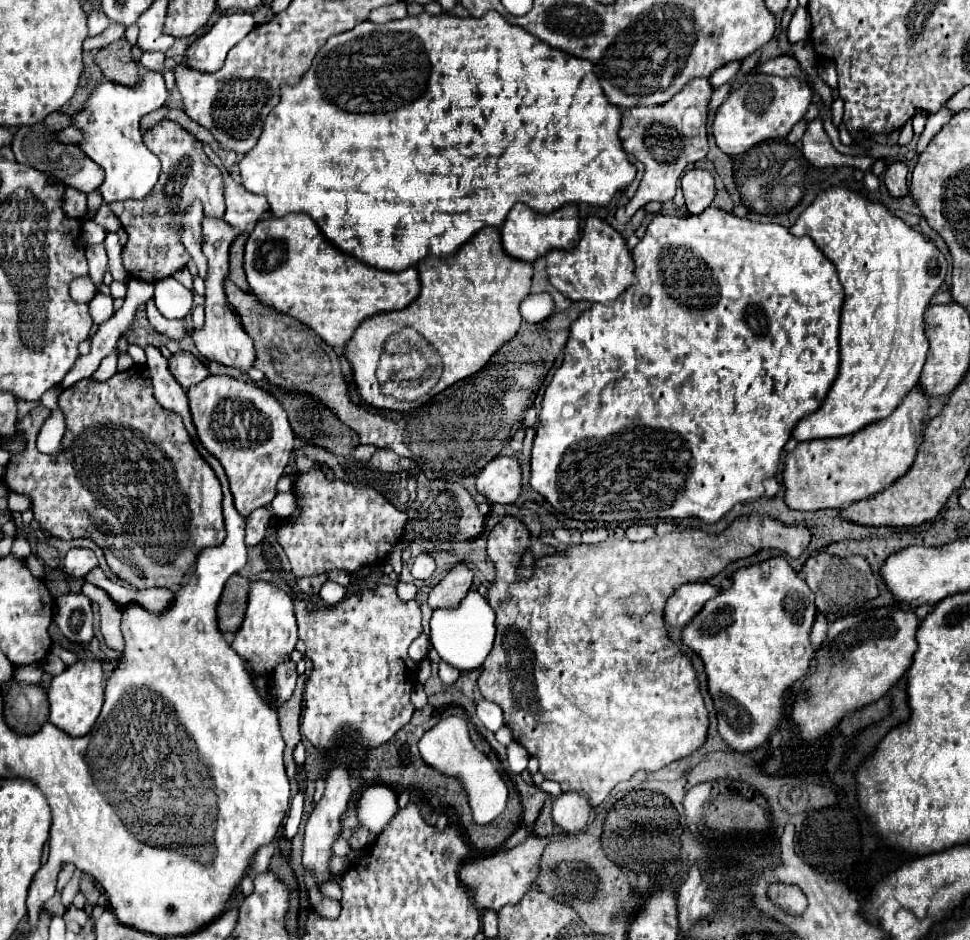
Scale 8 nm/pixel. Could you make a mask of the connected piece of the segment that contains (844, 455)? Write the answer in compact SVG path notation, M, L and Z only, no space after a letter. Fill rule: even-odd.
M915 387L887 419L871 423L859 433L797 443L797 447L787 453L783 469L787 507L797 511L843 509L887 489L913 465L927 409L929 401L925 393Z

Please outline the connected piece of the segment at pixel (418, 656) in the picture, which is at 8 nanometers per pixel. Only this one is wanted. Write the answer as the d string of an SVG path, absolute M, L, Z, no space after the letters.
M423 633L423 635L419 635L419 637L411 643L411 647L409 647L409 657L411 657L415 663L421 663L421 661L427 657L427 649L429 649L429 639L427 639L427 635Z

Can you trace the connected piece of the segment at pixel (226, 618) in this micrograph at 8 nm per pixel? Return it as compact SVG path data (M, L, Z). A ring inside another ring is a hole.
M241 575L229 577L217 605L217 625L221 633L235 633L245 617L249 599L249 581Z

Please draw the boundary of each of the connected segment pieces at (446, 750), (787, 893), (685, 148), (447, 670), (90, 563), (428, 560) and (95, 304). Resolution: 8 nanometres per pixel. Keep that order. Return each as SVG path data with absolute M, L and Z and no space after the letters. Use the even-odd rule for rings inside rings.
M458 716L441 718L419 741L419 751L421 751L423 761L429 767L433 767L435 771L439 771L445 777L459 781L459 785L467 793L475 823L487 825L503 813L505 803L507 803L507 787L505 787L501 775L491 765L491 761L473 745L473 741L469 737L469 725L465 719Z
M773 883L769 887L769 897L781 905L783 909L801 915L805 911L805 895L801 895L799 887L793 885L781 885L781 883Z
M693 79L693 83L687 83L683 91L679 91L669 103L663 103L661 107L633 107L629 111L623 111L619 139L625 153L635 155L637 161L645 165L645 171L635 197L617 210L615 217L618 221L630 221L635 211L645 207L649 201L671 201L675 197L677 179L685 167L707 155L709 145L705 125L711 93L713 87L707 79Z
M445 661L439 663L439 679L441 679L445 685L453 685L453 683L457 681L457 677L459 677L459 671L457 671L455 667L451 667L451 665L445 663Z
M71 549L63 561L65 573L75 579L85 577L93 567L97 567L97 557L91 549Z
M421 553L421 555L415 557L415 563L411 567L413 579L427 581L427 579L431 579L433 571L435 571L435 561L433 561L433 557L429 553Z
M97 293L95 299L89 303L89 313L91 313L95 325L105 323L105 321L111 319L113 313L115 313L115 309L113 309L113 297L111 297L111 295Z

